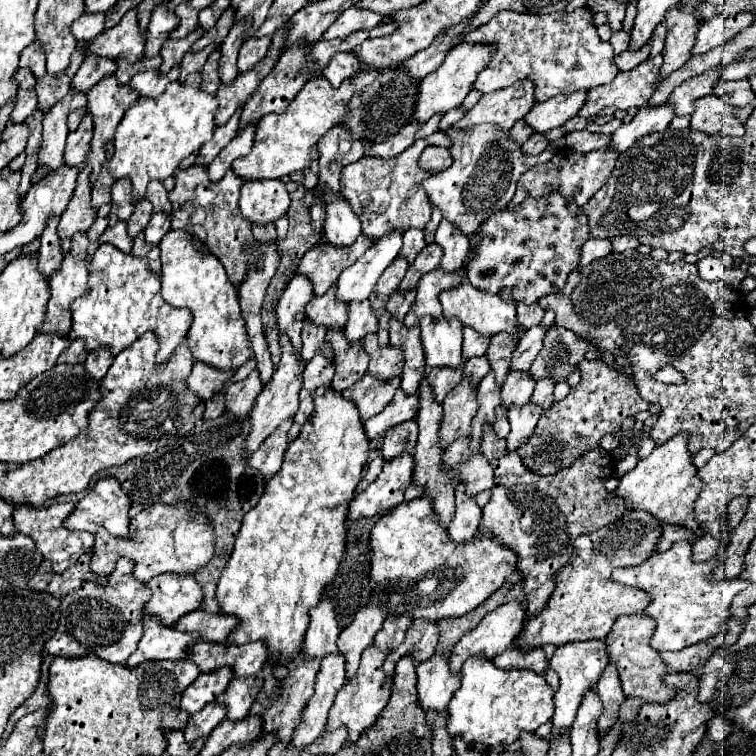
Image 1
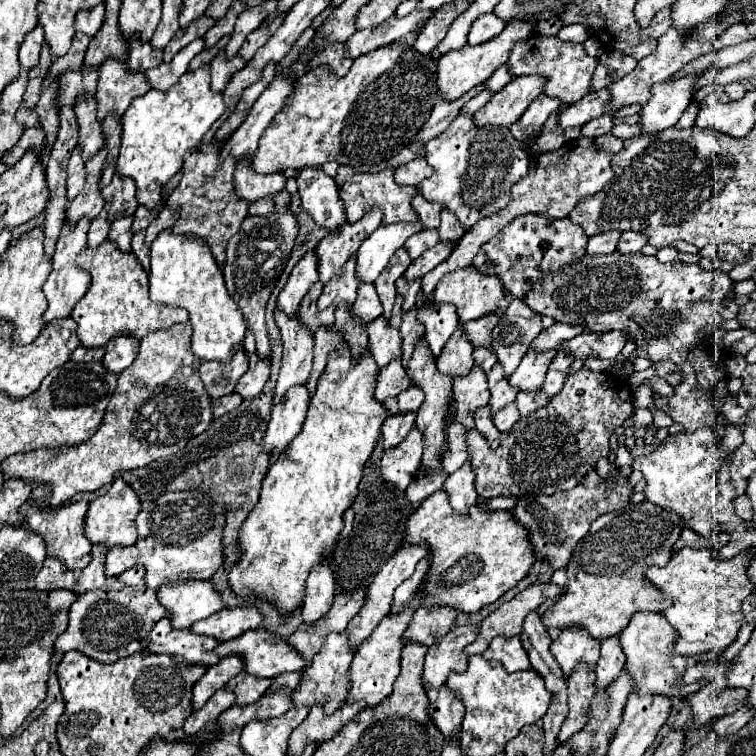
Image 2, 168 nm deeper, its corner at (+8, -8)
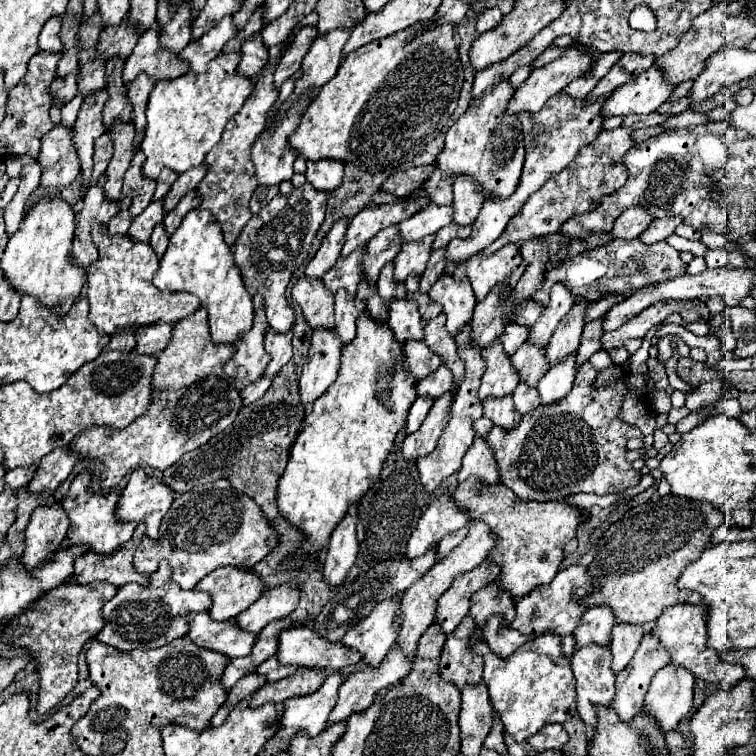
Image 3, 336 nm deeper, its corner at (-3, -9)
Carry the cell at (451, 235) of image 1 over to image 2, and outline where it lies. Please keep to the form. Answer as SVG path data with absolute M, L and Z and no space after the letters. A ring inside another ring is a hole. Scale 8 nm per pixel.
M442 211L438 233L440 233L440 243L456 243L464 235L464 227L460 227L458 219L450 211Z

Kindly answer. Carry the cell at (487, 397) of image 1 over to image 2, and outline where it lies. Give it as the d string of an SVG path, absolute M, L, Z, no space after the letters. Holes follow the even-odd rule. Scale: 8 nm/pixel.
M498 363L488 373L488 387L490 387L490 413L492 415L496 415L502 407L512 403L518 395L518 391L512 391L512 387L508 387L508 381L504 379Z

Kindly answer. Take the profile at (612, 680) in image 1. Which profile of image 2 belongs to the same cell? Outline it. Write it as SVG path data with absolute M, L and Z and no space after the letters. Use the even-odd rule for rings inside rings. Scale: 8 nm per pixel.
M618 637L604 639L602 643L602 655L594 667L596 671L596 691L608 689L624 669L624 653L620 651Z

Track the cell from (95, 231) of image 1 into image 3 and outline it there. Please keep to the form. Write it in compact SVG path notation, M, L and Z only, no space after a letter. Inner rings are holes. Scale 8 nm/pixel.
M117 214L117 216L113 216L109 220L109 232L111 234L125 234L129 230L129 224L131 224L131 218L129 216Z

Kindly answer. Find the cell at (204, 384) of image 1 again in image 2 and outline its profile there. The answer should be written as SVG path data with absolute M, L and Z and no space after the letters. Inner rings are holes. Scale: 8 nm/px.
M244 349L236 353L236 359L228 367L220 363L202 363L200 365L200 379L206 387L208 397L220 399L222 395L228 395L234 391L238 379L248 371L248 357L244 355Z

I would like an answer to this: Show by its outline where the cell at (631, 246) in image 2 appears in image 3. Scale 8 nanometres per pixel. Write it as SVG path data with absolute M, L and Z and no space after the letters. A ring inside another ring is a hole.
M665 216L665 218L655 218L651 222L651 226L639 236L645 244L653 244L659 240L665 240L667 236L671 236L675 232L675 228L683 222L681 216Z

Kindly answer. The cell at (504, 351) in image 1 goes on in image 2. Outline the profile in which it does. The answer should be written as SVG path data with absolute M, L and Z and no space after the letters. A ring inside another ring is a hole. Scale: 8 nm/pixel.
M504 315L492 331L492 351L498 355L498 363L504 369L504 377L512 375L520 359L526 355L532 339L542 331L540 315L532 319Z

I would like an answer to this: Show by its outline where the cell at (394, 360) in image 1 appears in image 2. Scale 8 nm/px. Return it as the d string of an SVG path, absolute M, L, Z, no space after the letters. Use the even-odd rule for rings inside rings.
M384 317L368 325L368 351L380 369L400 357L400 333L398 329L392 329Z

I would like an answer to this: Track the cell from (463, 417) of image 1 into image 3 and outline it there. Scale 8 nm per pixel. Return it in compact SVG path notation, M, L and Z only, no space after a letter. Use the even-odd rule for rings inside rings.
M495 340L483 350L483 358L487 360L487 370L481 378L479 398L487 398L489 394L505 396L511 394L519 384L519 374L515 366L511 366L511 356L503 350L501 340Z

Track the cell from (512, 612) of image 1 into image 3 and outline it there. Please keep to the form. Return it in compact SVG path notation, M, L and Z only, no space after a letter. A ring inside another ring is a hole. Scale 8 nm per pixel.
M571 564L565 570L561 570L551 584L537 586L535 590L531 590L527 596L523 596L517 602L517 614L513 620L513 628L529 636L539 636L545 632L573 634L573 630L581 622L581 616L587 610L587 606L583 606L581 600L589 596L591 592L593 592L593 582L587 574L587 568L581 564Z

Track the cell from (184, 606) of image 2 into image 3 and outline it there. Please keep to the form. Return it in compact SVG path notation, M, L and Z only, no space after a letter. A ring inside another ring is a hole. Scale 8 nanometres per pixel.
M225 566L205 576L197 588L211 594L213 606L209 614L215 620L231 620L261 598L263 580L253 570Z

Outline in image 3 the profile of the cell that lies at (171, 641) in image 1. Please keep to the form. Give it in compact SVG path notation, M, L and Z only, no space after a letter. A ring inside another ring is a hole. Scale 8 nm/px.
M207 612L191 614L187 616L187 620L191 620L191 632L187 634L187 638L203 648L225 654L227 658L247 656L257 642L257 634L239 628L235 620L217 622L211 620Z

